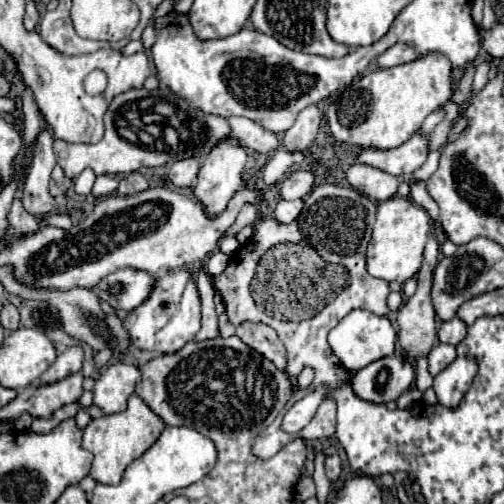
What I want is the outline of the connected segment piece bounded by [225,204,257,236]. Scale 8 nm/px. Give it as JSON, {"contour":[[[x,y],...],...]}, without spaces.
{"contour":[[[245,204],[243,210],[239,212],[239,216],[237,216],[237,222],[235,222],[225,234],[227,234],[227,236],[235,236],[239,230],[243,230],[243,228],[249,226],[249,224],[253,224],[255,218],[257,218],[257,208],[251,206],[251,204]]]}

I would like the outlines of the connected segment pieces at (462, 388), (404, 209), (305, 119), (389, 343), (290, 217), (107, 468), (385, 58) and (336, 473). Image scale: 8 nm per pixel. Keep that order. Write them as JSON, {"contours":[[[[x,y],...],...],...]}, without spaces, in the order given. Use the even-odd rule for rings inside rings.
{"contours":[[[[459,356],[453,360],[443,372],[435,376],[433,390],[437,394],[439,404],[457,406],[465,392],[469,390],[473,378],[477,374],[477,360],[473,356]]],[[[389,198],[377,206],[377,218],[373,224],[373,234],[367,246],[367,272],[373,278],[383,278],[387,282],[405,282],[415,276],[421,268],[423,248],[429,234],[429,214],[413,204],[409,198]]],[[[307,106],[305,110],[301,110],[295,124],[283,136],[285,148],[289,152],[307,150],[317,138],[319,124],[321,124],[321,112],[317,106]]],[[[353,310],[329,332],[329,344],[335,352],[335,356],[341,360],[341,364],[349,372],[357,372],[379,358],[393,356],[395,354],[395,340],[397,340],[397,332],[393,330],[389,318],[375,316],[367,310]]],[[[281,200],[277,204],[277,208],[275,208],[275,218],[279,222],[283,222],[283,224],[289,224],[299,216],[301,208],[303,208],[303,200],[291,200],[291,202],[289,200]]],[[[137,394],[129,398],[129,406],[125,412],[107,414],[91,420],[83,430],[83,442],[81,442],[81,446],[95,456],[89,476],[99,484],[119,484],[125,468],[159,438],[163,428],[165,422]]],[[[395,44],[391,46],[387,52],[383,52],[379,58],[377,58],[377,64],[381,68],[393,68],[393,66],[399,66],[399,64],[407,64],[411,60],[417,60],[421,54],[415,52],[415,48],[407,46],[407,44]]],[[[337,454],[327,456],[327,460],[325,460],[325,472],[327,472],[327,478],[331,482],[339,480],[339,476],[341,476],[341,458]]]]}

